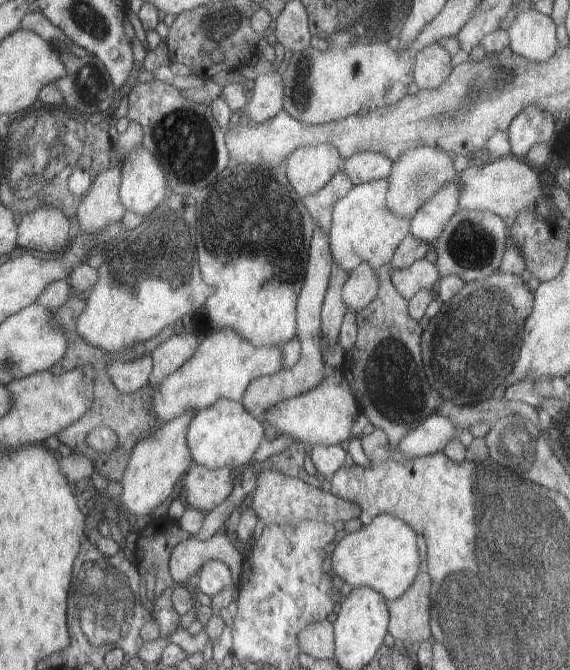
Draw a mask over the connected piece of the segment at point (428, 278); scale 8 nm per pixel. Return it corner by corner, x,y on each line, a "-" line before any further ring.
417,260
407,270
395,270
391,266
391,282
405,300
411,300
421,290
435,292
439,278
441,274
437,270
437,264
431,264
427,260

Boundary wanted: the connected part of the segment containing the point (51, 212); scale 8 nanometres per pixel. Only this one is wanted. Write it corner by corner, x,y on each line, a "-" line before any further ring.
41,206
21,220
19,246
43,252
61,252
71,240
71,216
57,206

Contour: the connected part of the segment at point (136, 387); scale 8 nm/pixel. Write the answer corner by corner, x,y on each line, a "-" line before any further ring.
135,358
133,362
115,362
109,366
113,382
125,394
135,394
147,386
151,386
151,376
155,372
155,358

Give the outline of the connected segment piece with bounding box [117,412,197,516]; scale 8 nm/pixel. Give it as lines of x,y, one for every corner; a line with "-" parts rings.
185,412
177,420
163,424
159,432
141,440
127,464
127,472
123,474
123,494
117,504
121,510
129,510
135,516
151,514
157,506
161,506
171,494
175,494
175,486
183,482
189,470
195,466
195,456
189,446
189,428
195,420
197,412

